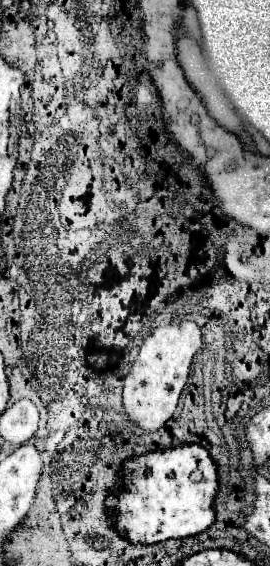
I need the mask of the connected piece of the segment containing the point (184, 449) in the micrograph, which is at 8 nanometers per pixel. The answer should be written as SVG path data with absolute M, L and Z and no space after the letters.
M183 444L165 450L153 450L149 454L137 454L127 458L119 470L119 486L115 492L107 494L105 508L111 518L113 530L127 538L131 544L157 544L169 538L187 538L207 530L215 522L213 500L219 490L217 486L217 466L207 454L207 450L199 444Z

